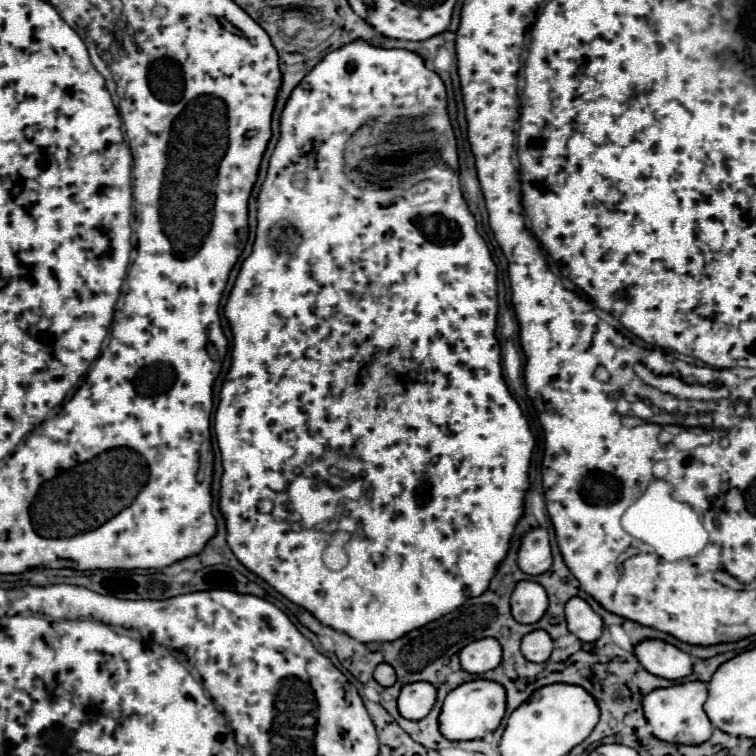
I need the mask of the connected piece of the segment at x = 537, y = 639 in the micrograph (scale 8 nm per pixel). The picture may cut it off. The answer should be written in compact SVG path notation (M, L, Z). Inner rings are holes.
M532 631L522 639L522 655L532 663L544 663L554 649L554 641L546 631Z

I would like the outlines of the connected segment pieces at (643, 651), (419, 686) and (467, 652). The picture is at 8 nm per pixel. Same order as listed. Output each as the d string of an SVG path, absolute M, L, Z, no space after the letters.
M656 639L638 643L634 647L634 653L638 655L638 661L646 667L646 671L672 681L688 677L694 667L694 661L688 653Z
M408 683L398 697L398 711L404 719L424 719L436 701L436 687L430 683Z
M486 637L480 641L472 641L460 651L460 665L468 673L486 673L502 661L502 647L496 639Z

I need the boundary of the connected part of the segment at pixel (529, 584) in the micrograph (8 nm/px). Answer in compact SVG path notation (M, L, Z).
M520 581L510 599L512 615L518 623L532 625L546 613L548 595L536 581Z

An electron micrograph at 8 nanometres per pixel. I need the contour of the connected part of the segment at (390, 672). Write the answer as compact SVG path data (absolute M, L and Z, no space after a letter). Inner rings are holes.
M382 663L382 665L378 665L376 671L374 671L374 679L376 679L376 683L380 683L382 687L392 687L392 685L396 683L396 673L394 673L394 669L392 669L388 663Z

